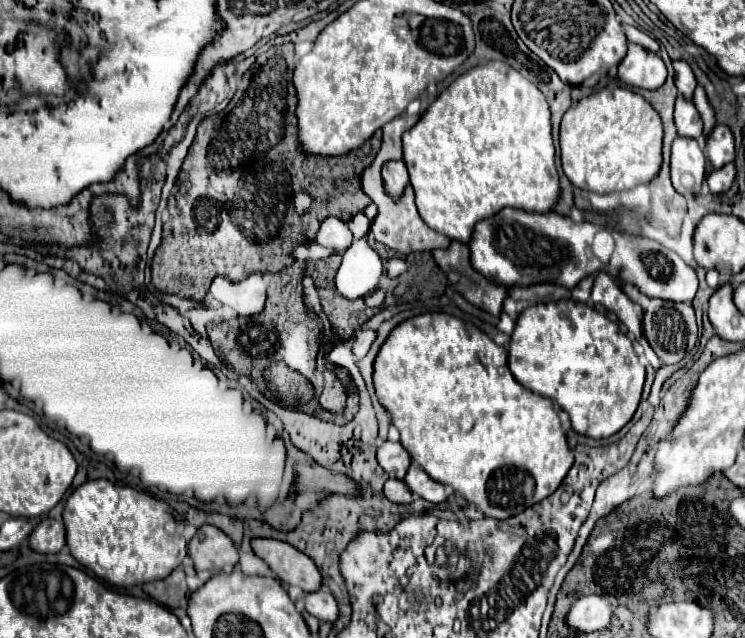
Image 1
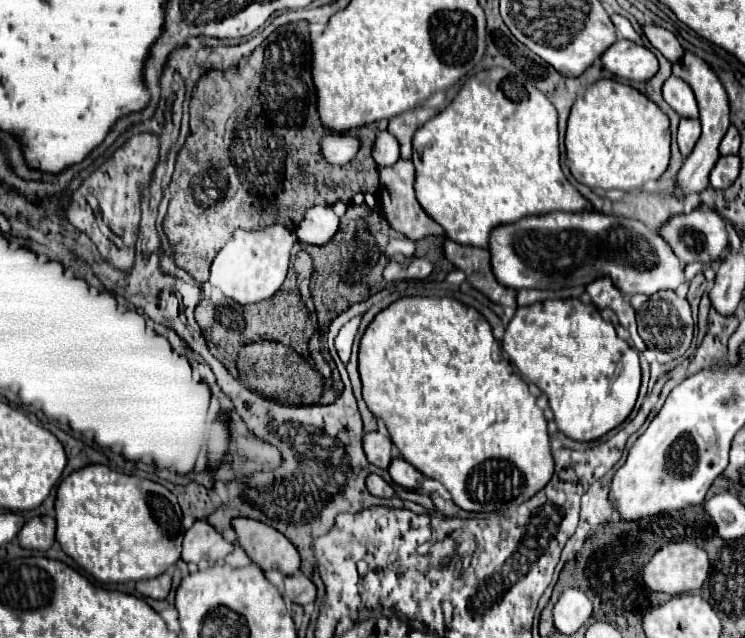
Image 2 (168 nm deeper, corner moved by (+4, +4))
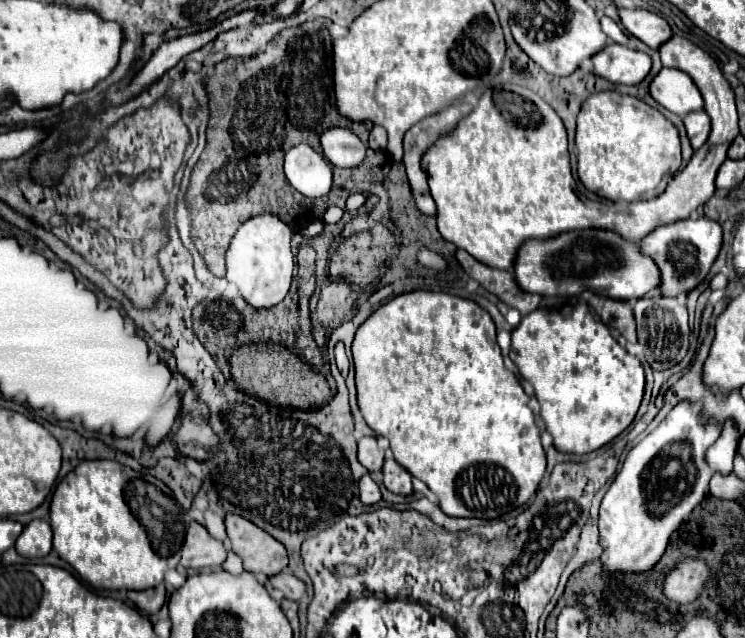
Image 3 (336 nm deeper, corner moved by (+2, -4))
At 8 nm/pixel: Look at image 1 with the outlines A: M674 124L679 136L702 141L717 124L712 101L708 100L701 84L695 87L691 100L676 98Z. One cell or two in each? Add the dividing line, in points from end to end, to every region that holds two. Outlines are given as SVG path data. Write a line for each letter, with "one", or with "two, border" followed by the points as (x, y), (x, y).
A: two, border (691, 99), (700, 115), (703, 124), (702, 134), (704, 136)

